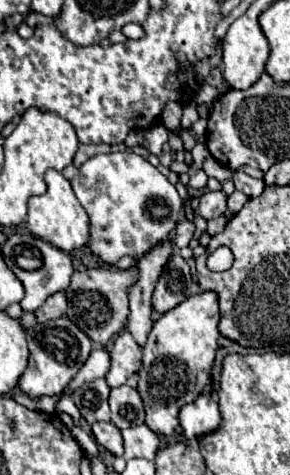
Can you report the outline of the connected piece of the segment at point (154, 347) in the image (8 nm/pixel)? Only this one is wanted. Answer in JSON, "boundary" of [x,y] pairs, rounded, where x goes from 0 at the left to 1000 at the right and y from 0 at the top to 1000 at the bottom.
{"boundary":[[[731,613],[683,617],[628,634],[614,646],[586,651],[566,659],[524,688],[497,735],[497,768],[476,781],[476,827],[490,832],[497,857],[503,857],[503,895],[552,920],[586,920],[600,916],[614,899],[614,865],[641,853],[662,848],[717,811],[724,811],[724,777],[752,739],[752,676],[759,676],[759,655],[752,655],[752,621]]]}

